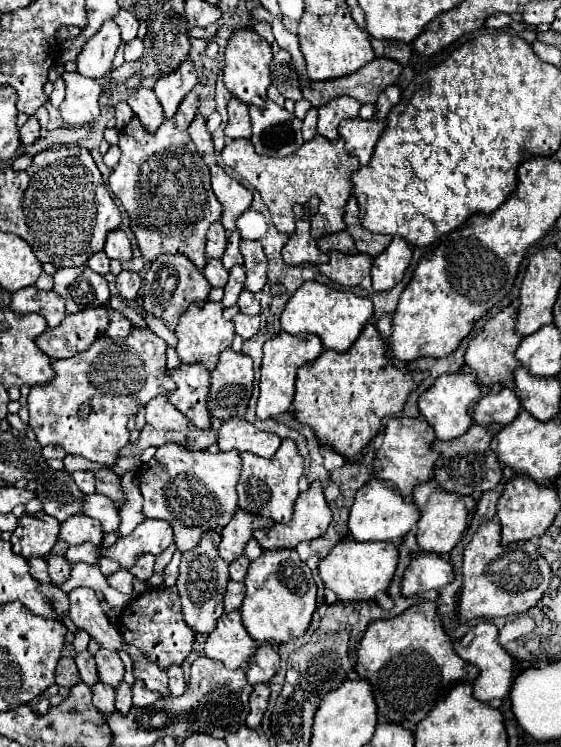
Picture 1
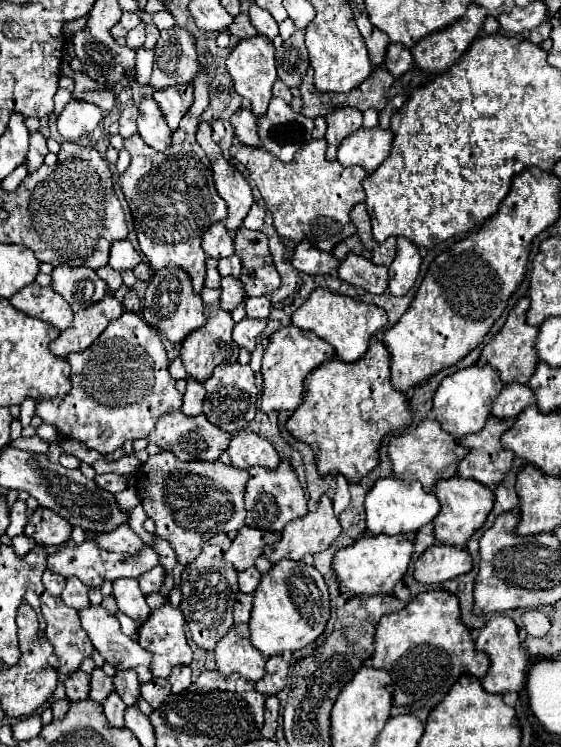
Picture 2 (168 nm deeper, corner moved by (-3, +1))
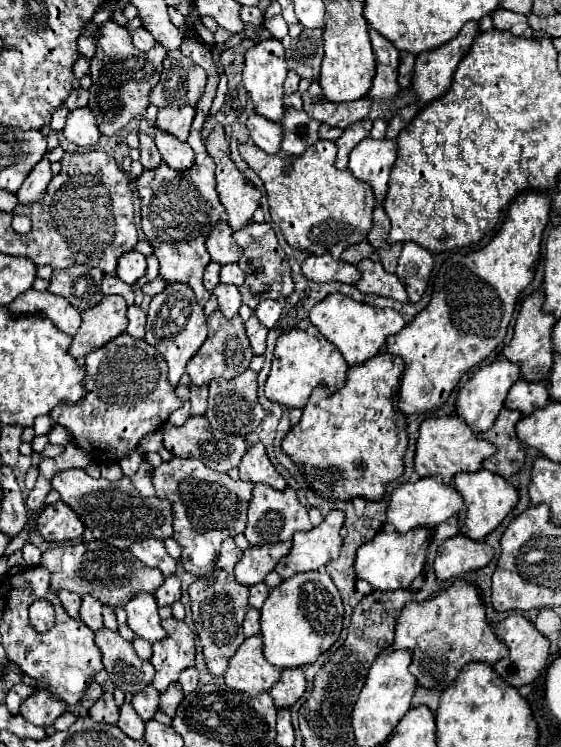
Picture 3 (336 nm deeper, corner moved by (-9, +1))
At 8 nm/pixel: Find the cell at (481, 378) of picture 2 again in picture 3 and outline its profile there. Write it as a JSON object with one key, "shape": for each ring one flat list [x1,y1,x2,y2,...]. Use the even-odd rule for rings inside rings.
{"shape":[[500,358,496,362,492,362,490,366,480,368,460,390,458,400,456,400,456,414,460,418,466,420,466,424,476,432,484,432,488,428,492,428,492,424,496,422,498,412,504,408,504,398,510,390,510,386,520,378,520,364,514,364,506,358]]}

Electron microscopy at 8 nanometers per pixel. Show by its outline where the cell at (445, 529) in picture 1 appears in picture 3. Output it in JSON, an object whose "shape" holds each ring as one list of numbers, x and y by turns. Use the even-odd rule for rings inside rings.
{"shape":[[484,468,478,472,470,472,470,474,468,472,456,474,452,484,456,486,456,490,464,498,464,508,458,514,460,516,460,530,472,540,484,540,514,510,514,506,520,500,518,488,510,480,506,480,498,474,492,474]]}

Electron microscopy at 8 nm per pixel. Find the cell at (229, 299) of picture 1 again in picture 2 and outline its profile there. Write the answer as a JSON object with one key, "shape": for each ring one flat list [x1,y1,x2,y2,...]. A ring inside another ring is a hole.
{"shape":[[222,278,222,298,220,298,220,306,228,312,232,312,242,300,244,300,244,294,242,294,242,280,240,278]]}

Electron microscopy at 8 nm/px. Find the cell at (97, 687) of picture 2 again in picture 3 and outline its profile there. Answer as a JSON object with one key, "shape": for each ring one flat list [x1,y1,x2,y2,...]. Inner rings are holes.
{"shape":[[104,692,104,696,88,710,88,716,96,722,104,722,104,724,116,724,118,722,118,706,114,702,114,696,110,692]]}

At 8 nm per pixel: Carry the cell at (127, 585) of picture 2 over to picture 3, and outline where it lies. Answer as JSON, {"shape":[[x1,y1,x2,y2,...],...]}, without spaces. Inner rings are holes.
{"shape":[[148,592,138,594,124,606,124,610,128,614,128,626,140,638,144,638,148,642,158,642,158,640,166,638,162,624,160,624,160,616,158,616,158,606,156,606,156,600,152,594,148,594]]}

